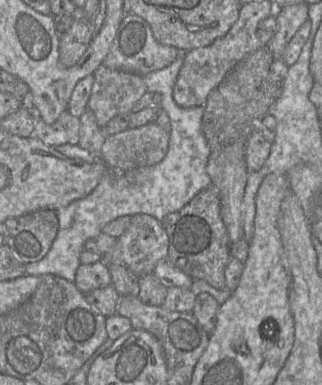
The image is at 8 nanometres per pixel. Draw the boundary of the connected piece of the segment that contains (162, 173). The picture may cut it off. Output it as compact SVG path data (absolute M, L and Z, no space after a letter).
M183 53L167 67L143 76L147 91L161 95L160 107L170 119L169 147L165 157L158 164L144 168L128 171L108 168L89 195L57 209L57 236L44 258L26 265L27 275L41 277L53 274L74 282L85 242L101 234L108 223L136 214L150 215L162 222L168 214L182 209L195 195L211 185L206 171L211 150L202 131L204 106L182 108L173 99L173 87L182 65Z

